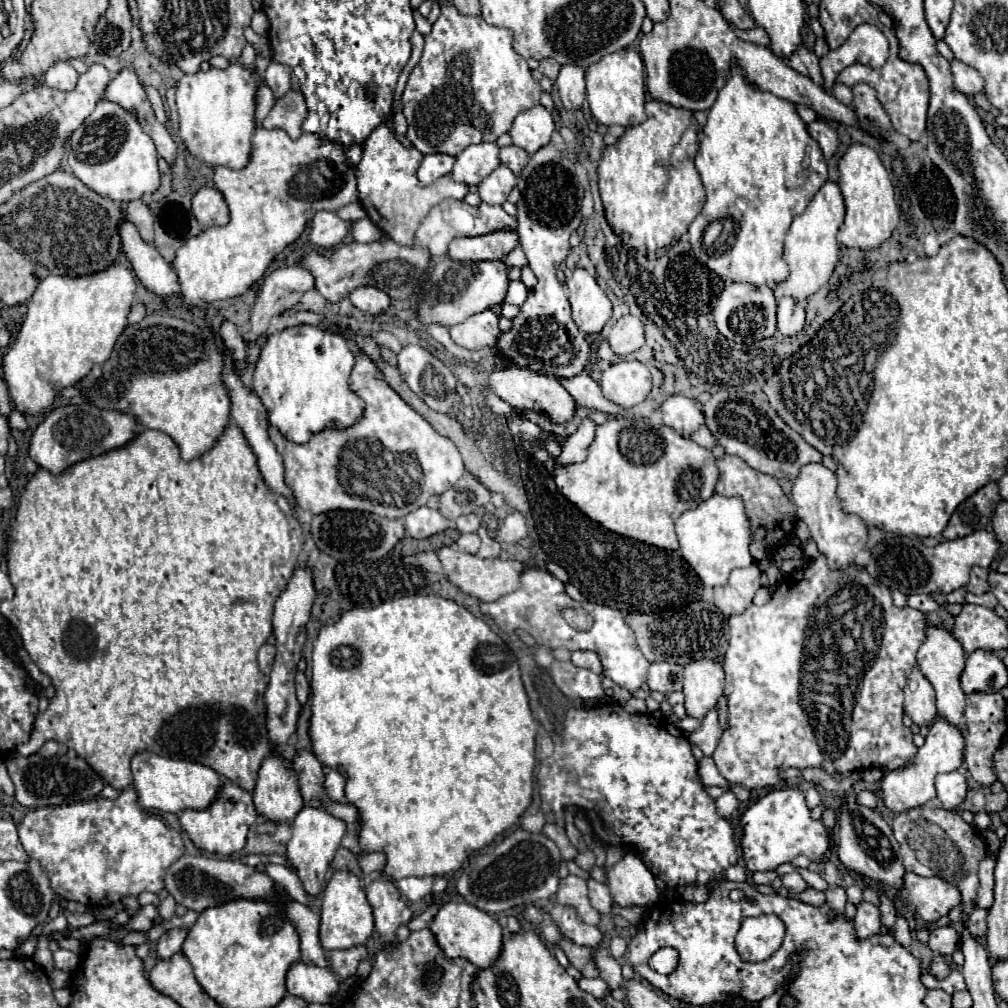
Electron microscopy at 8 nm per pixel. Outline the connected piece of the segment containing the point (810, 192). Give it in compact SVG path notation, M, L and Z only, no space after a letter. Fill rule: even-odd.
M732 68L732 78L720 90L718 100L708 110L708 122L704 126L704 138L700 150L694 158L700 178L706 188L706 204L696 220L690 224L690 244L700 256L698 260L708 266L724 282L746 282L752 286L772 286L782 282L788 276L788 266L782 258L784 254L784 236L796 216L800 216L814 194L822 188L828 178L826 162L818 142L806 132L806 124L794 110L792 102L786 102L770 92L760 92L744 80L742 68ZM732 218L738 224L734 240L730 240L728 250L722 254L712 254L702 246L702 232L714 220Z

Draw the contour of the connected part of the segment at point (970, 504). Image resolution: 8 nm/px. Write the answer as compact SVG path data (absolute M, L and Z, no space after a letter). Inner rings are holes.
M996 482L986 484L984 488L974 492L968 500L964 500L956 508L956 512L952 514L942 536L946 540L958 540L958 538L964 538L976 530L988 528L988 524L992 520L992 512L1000 500L1002 498L998 492L998 484Z

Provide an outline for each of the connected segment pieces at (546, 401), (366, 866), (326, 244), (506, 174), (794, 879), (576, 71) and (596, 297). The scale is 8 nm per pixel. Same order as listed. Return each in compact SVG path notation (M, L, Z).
M494 368L490 372L490 388L500 396L504 402L512 404L514 408L530 408L536 412L542 412L552 418L552 422L562 424L570 420L576 412L574 398L562 388L562 384L554 376L540 376L538 372L532 372L528 368Z
M360 854L358 860L360 860L360 866L362 866L366 878L372 872L380 872L382 874L382 868L384 868L384 862L386 862L384 854Z
M316 212L310 224L308 240L318 248L332 248L344 240L348 234L348 224L340 220L334 212Z
M500 164L488 178L484 178L478 184L478 194L486 204L504 204L514 186L516 186L514 172L508 166Z
M784 874L782 876L782 882L784 882L784 890L788 890L790 894L800 894L808 888L808 884L804 882L804 878L800 874Z
M562 66L556 86L562 98L562 106L568 112L574 112L582 106L586 96L586 82L584 82L584 68L580 66Z
M576 268L564 286L572 306L572 318L578 328L584 334L598 334L612 316L608 296L584 268Z

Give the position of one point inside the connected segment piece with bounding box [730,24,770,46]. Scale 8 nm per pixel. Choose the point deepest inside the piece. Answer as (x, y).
(758, 35)

